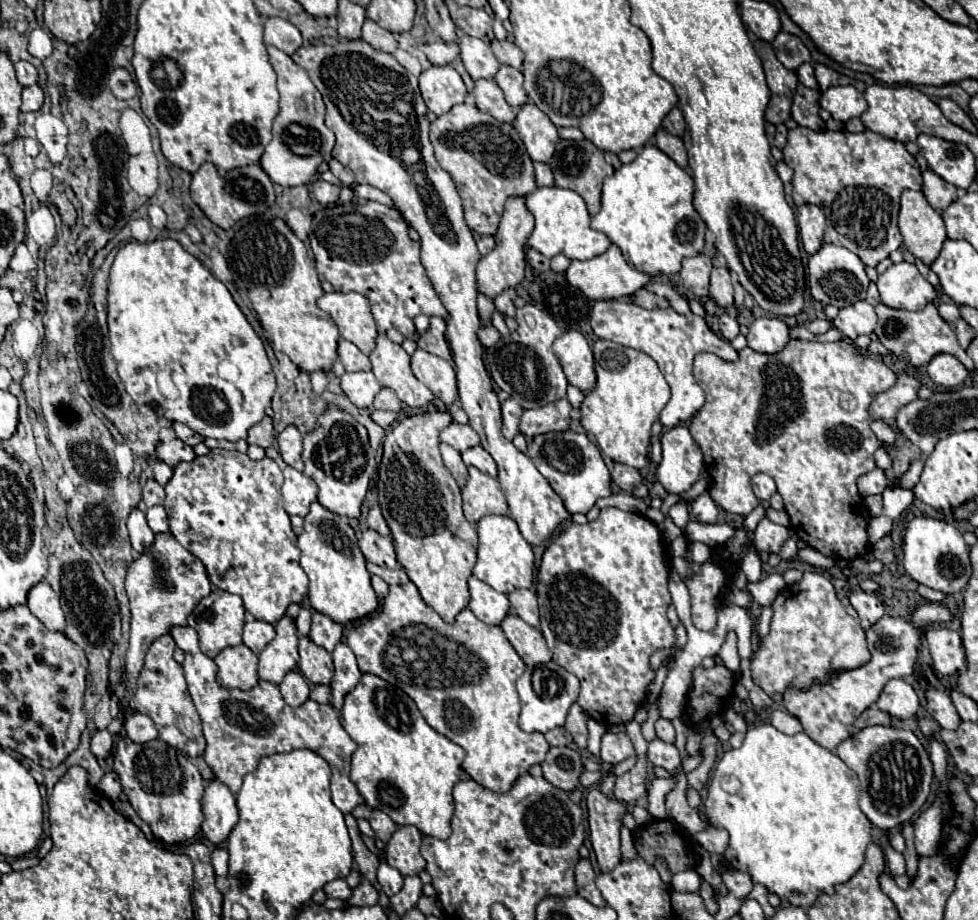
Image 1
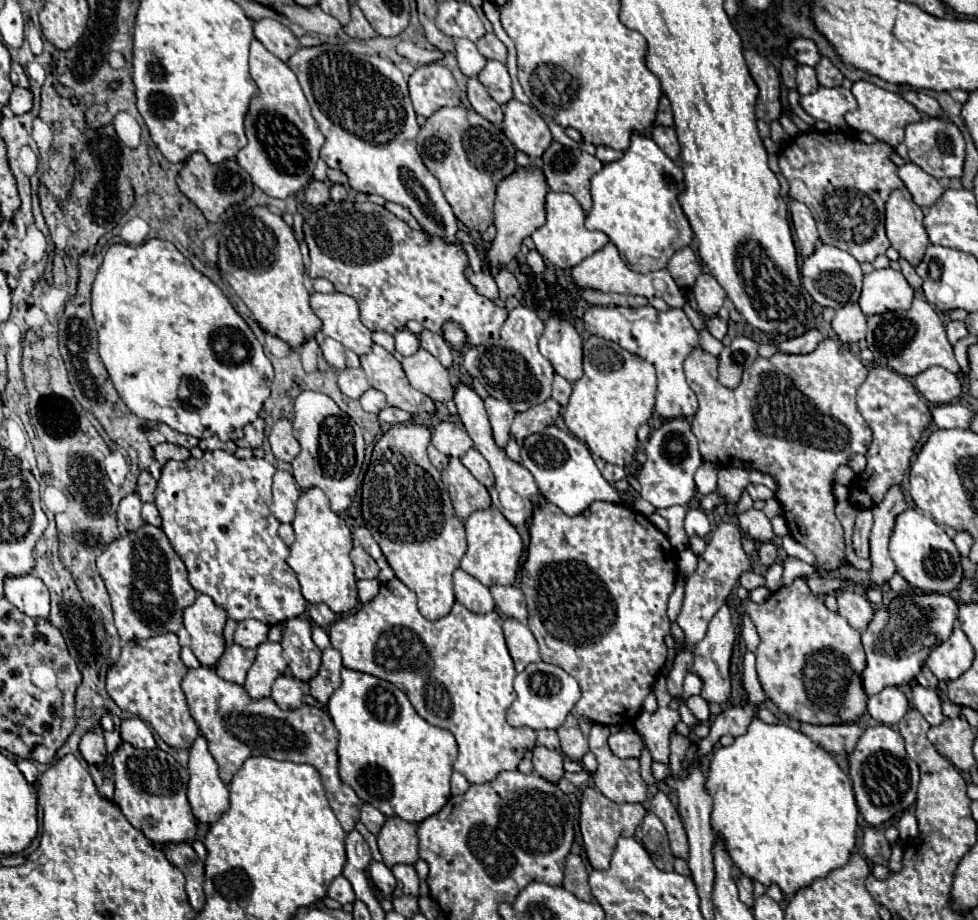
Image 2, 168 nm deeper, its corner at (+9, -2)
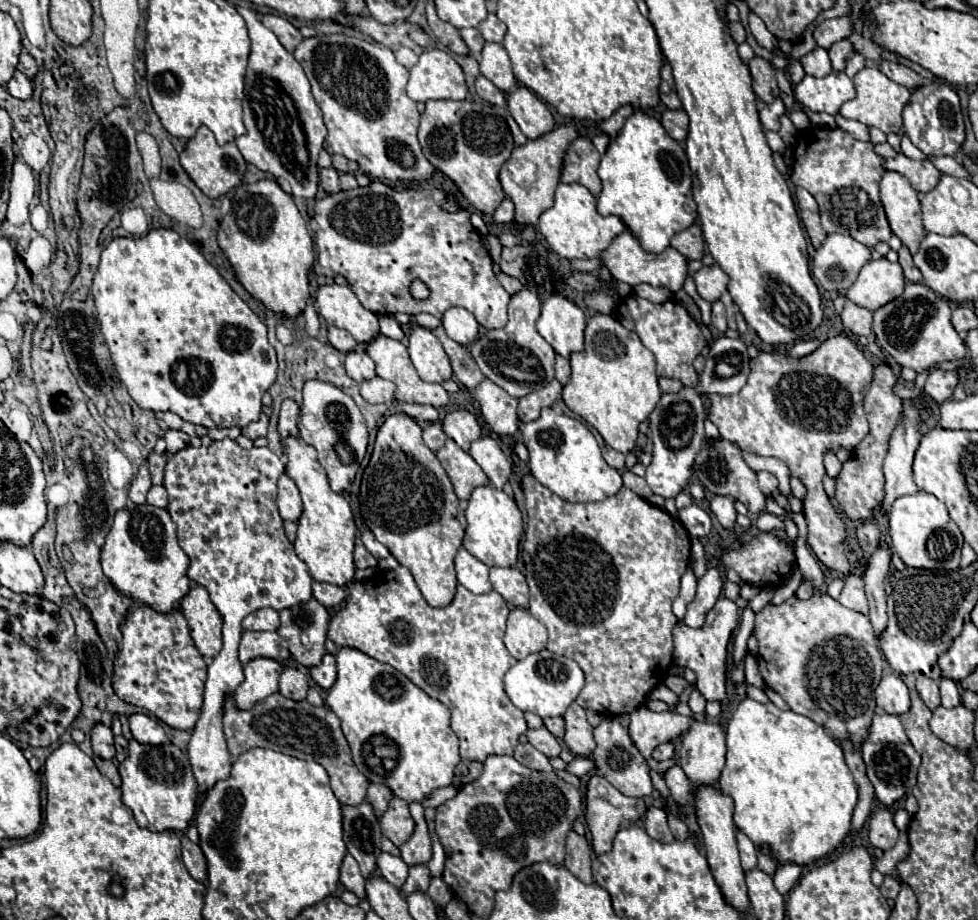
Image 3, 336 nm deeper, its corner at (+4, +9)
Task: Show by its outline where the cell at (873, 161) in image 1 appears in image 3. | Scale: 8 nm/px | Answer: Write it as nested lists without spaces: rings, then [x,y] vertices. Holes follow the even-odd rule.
[[[813,127],[803,131],[797,139],[791,181],[805,187],[815,197],[821,209],[821,223],[827,233],[849,231],[853,239],[875,247],[875,243],[887,243],[893,235],[879,201],[879,181],[885,173],[881,165],[883,157],[873,151],[873,143],[857,141],[843,129]]]

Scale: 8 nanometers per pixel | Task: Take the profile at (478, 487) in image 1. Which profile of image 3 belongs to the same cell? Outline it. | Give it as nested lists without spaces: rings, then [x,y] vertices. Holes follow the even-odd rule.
[[[447,439],[445,445],[435,455],[441,461],[443,469],[447,471],[447,475],[449,475],[449,479],[453,483],[455,495],[461,501],[467,501],[469,493],[477,485],[487,485],[489,483],[489,479],[483,473],[483,469],[453,439]]]

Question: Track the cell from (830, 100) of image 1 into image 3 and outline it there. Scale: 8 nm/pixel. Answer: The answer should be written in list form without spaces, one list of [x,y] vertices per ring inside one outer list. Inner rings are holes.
[[[833,71],[825,77],[811,77],[805,75],[801,83],[795,85],[795,99],[807,107],[813,113],[831,113],[835,115],[839,111],[839,107],[855,97],[855,89],[853,89],[853,81],[843,73],[843,71]]]

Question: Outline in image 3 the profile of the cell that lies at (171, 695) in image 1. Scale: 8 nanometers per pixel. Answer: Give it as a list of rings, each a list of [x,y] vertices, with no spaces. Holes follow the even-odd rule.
[[[149,605],[129,611],[113,673],[117,697],[149,711],[173,729],[193,729],[201,711],[205,669],[205,659],[197,653],[179,607],[169,613],[159,613]]]

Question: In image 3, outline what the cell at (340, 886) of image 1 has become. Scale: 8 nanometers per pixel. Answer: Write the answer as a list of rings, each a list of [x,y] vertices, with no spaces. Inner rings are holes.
[[[347,853],[341,865],[341,883],[353,891],[359,899],[365,899],[365,877],[359,871],[357,861]]]

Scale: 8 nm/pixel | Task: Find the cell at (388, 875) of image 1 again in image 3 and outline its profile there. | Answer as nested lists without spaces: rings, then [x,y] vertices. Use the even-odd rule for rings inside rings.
[[[381,853],[377,859],[379,873],[395,887],[401,887],[407,879],[407,865],[401,857],[393,857],[389,853]]]

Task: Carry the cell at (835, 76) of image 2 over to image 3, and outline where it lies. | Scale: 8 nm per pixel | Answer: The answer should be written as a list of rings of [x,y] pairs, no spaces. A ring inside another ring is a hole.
[[[841,39],[841,41],[833,43],[833,45],[829,47],[829,57],[831,57],[833,69],[835,69],[835,71],[843,71],[847,59],[849,59],[853,53],[855,53],[855,49],[853,49],[853,45],[851,45],[849,39]]]

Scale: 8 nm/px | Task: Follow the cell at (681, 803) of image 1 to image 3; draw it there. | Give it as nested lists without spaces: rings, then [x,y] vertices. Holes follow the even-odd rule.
[[[593,775],[589,779],[589,785],[587,785],[587,811],[585,811],[585,819],[587,819],[587,825],[589,825],[589,831],[593,835],[593,851],[597,855],[601,853],[609,853],[611,847],[613,847],[613,839],[617,835],[617,831],[621,831],[623,827],[629,827],[633,823],[637,823],[647,807],[645,807],[645,801],[643,799],[635,799],[635,797],[625,797],[623,793],[619,793],[605,777],[601,775]]]

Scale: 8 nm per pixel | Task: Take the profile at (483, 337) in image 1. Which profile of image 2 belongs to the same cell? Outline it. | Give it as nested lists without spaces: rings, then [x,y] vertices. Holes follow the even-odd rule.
[[[356,202],[320,206],[304,224],[304,240],[310,248],[312,260],[308,272],[310,278],[326,278],[334,284],[336,292],[356,298],[360,306],[360,320],[372,332],[394,334],[396,330],[402,330],[408,320],[416,320],[434,334],[442,334],[442,326],[446,322],[454,322],[466,332],[468,346],[480,346],[500,336],[500,326],[504,324],[508,310],[498,308],[492,300],[476,294],[474,286],[464,278],[468,256],[460,244],[444,244],[436,238],[428,240],[424,232],[410,230],[406,222],[398,220],[384,206]]]

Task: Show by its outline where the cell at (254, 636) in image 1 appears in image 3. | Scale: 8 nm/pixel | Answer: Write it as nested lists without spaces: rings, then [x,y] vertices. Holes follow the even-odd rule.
[[[271,607],[257,609],[243,619],[243,629],[253,631],[277,631],[279,629],[279,613]]]

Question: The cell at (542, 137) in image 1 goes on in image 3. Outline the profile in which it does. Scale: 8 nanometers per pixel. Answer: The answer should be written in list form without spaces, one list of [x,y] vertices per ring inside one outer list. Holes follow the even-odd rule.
[[[517,87],[507,97],[507,107],[519,129],[529,137],[537,139],[547,131],[555,129],[555,119],[547,105],[527,87]]]

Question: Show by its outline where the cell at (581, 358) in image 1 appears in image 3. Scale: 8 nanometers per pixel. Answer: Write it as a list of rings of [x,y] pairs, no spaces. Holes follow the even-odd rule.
[[[551,295],[541,305],[537,331],[559,355],[569,357],[571,353],[583,349],[583,329],[585,313],[567,297]]]

